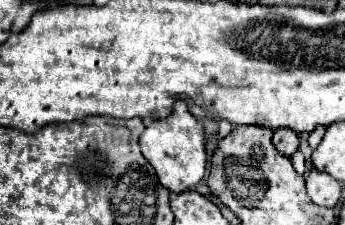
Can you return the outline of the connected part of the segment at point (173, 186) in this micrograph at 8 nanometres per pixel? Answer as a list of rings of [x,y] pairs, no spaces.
[[[177,102],[173,114],[163,120],[151,120],[139,138],[141,152],[145,160],[155,168],[155,174],[169,192],[191,190],[205,174],[207,154],[203,146],[203,124],[187,110],[185,102]]]

